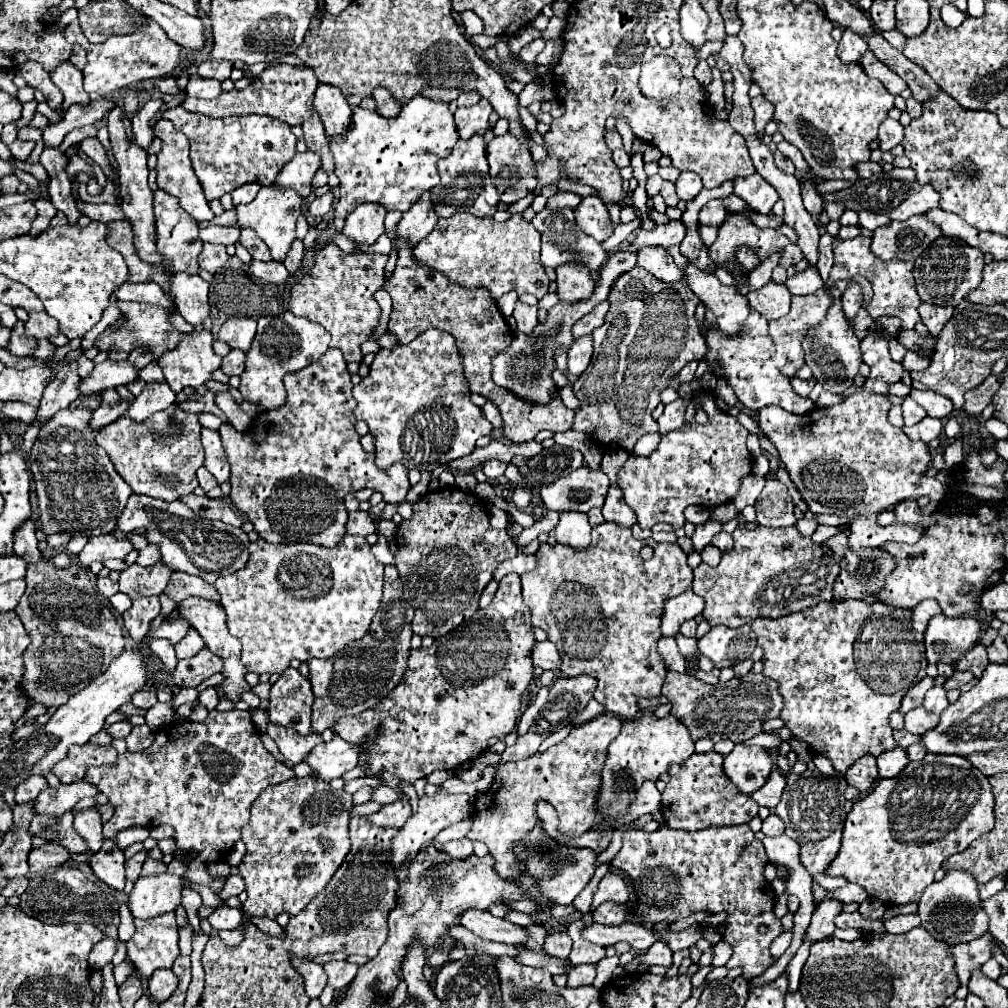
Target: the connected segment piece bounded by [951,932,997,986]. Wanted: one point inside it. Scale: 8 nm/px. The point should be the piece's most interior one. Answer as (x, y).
(969, 956)

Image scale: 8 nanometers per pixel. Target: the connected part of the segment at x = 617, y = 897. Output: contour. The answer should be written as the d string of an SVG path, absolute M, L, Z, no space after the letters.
M607 872L603 876L603 880L599 882L599 888L595 892L591 910L595 910L595 906L599 906L599 902L607 902L607 900L613 900L613 902L627 902L629 900L627 882L617 872Z

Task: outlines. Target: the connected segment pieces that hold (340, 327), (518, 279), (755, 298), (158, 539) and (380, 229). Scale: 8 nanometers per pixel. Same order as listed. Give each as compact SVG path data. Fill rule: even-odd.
M327 244L317 252L313 268L291 288L289 310L321 324L331 334L331 346L343 352L345 362L363 362L361 344L379 324L381 310L373 294L385 282L387 258L387 254L345 254L335 244Z
M457 212L451 218L439 218L433 232L415 246L415 258L419 262L431 266L433 270L447 274L451 278L451 282L455 282L455 284L471 286L471 288L483 286L483 288L491 290L493 298L499 298L501 294L515 290L517 294L529 292L541 300L549 290L549 278L539 260L539 250L541 250L541 234L533 228L533 224L525 222L521 214L513 214L507 222L499 224L493 218L477 218L473 214Z
M765 284L759 290L747 294L749 306L759 310L767 320L779 320L789 312L791 294L785 284Z
M133 494L123 510L119 522L121 532L131 532L131 526L143 526L145 536L151 544L159 544L161 560L175 566L175 570L187 572L191 576L201 576L205 582L213 584L219 576L229 576L245 566L249 558L249 538L241 528L227 526L223 522L211 522L197 516L183 502L159 502L151 496Z
M359 204L347 218L343 234L359 244L375 244L385 232L383 220L387 210L379 204Z

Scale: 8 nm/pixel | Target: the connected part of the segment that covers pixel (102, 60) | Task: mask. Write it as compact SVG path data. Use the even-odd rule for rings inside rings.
M137 22L135 32L131 34L121 34L121 36L111 36L99 46L91 46L87 52L87 66L83 70L85 78L85 90L89 94L99 94L107 96L115 90L129 88L137 82L143 80L155 80L167 76L171 70L175 70L181 64L181 48L179 44L171 42L167 34L153 22Z

